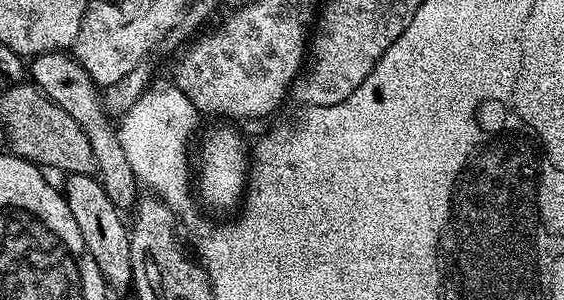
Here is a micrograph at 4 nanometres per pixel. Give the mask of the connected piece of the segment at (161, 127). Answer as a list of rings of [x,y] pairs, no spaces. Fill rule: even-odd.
[[[169,84],[166,90],[146,90],[127,113],[120,115],[119,125],[116,127],[124,155],[127,156],[138,183],[144,189],[145,186],[149,189],[146,191],[163,199],[174,214],[182,219],[193,214],[189,137],[197,130],[197,118],[199,119],[199,112],[191,104],[191,100],[187,100],[185,93],[178,90],[176,85]]]

